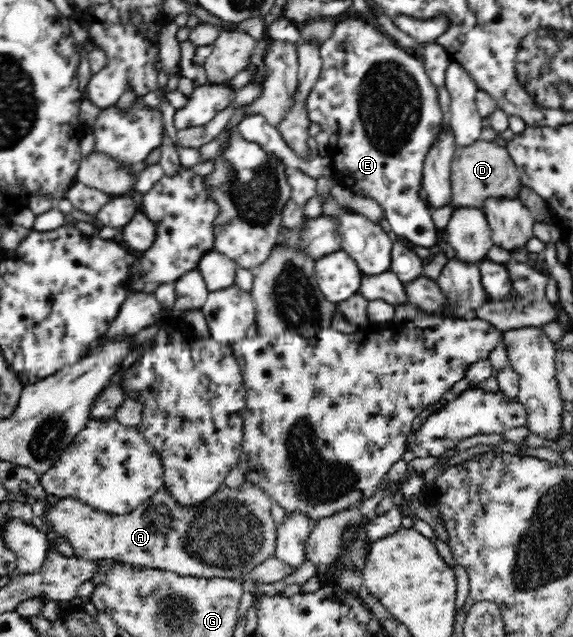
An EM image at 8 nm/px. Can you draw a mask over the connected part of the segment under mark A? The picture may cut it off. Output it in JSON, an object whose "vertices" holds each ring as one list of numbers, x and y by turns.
{"vertices":[[244,482,239,487,220,486,208,499,191,506,180,504,168,491,160,486,146,501,125,514,100,510,76,498,61,498,56,503,46,502,46,531,67,537,76,550,75,556,98,561,116,559,135,566,165,569,181,576,204,579,244,579,258,565,275,556,277,525,272,518,271,497,257,485]]}

